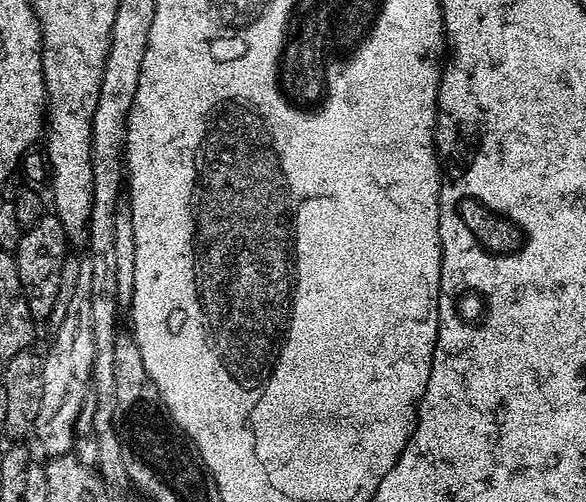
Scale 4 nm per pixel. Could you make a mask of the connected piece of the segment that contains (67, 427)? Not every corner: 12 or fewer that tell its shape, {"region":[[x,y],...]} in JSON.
{"region":[[84,262],[43,353],[34,427],[45,457],[66,456],[90,396],[94,333]]}

